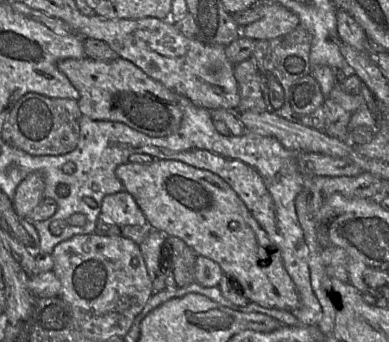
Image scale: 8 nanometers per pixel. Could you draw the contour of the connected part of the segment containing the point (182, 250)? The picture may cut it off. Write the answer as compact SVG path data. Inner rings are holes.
M166 236L162 250L162 266L168 262L175 285L170 286L165 281L165 288L183 287L195 282L195 261L198 256L183 240L175 236Z

